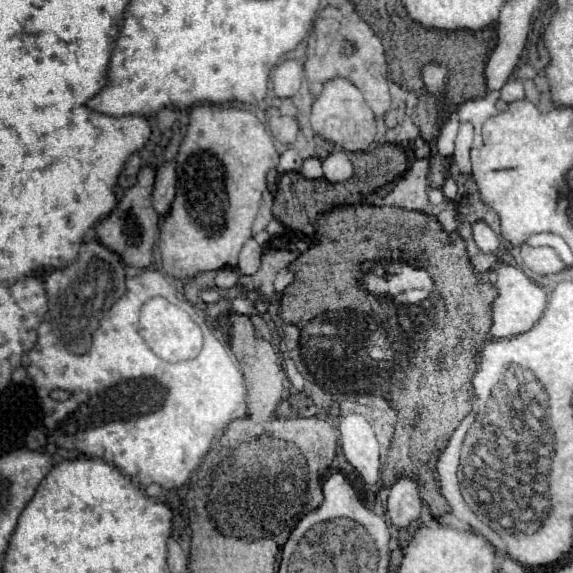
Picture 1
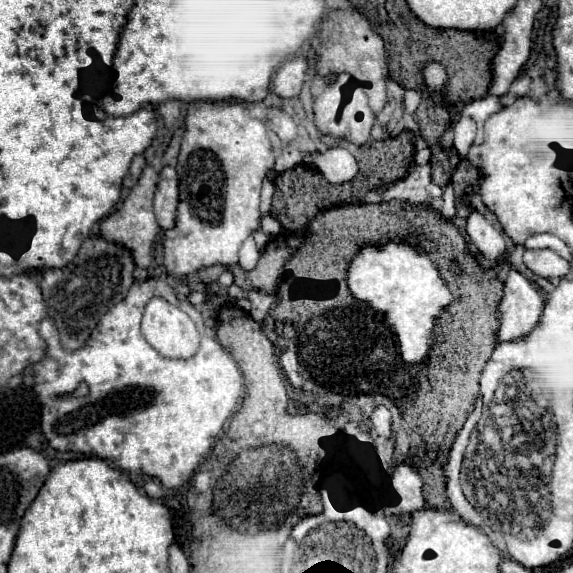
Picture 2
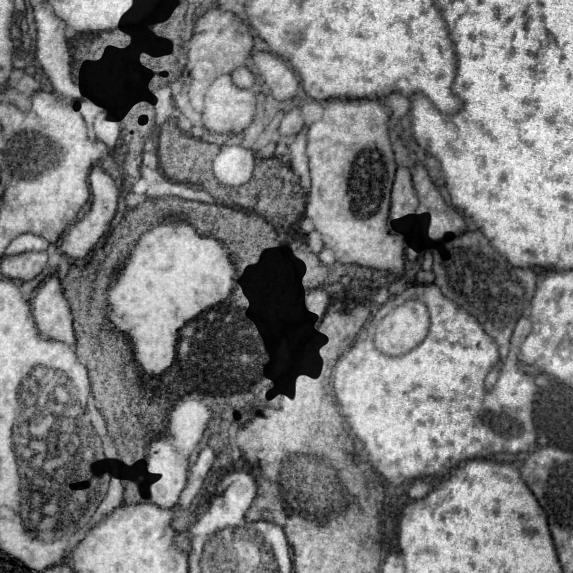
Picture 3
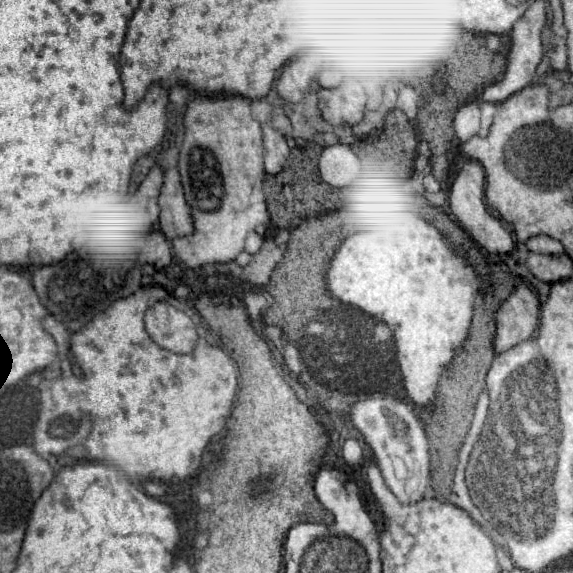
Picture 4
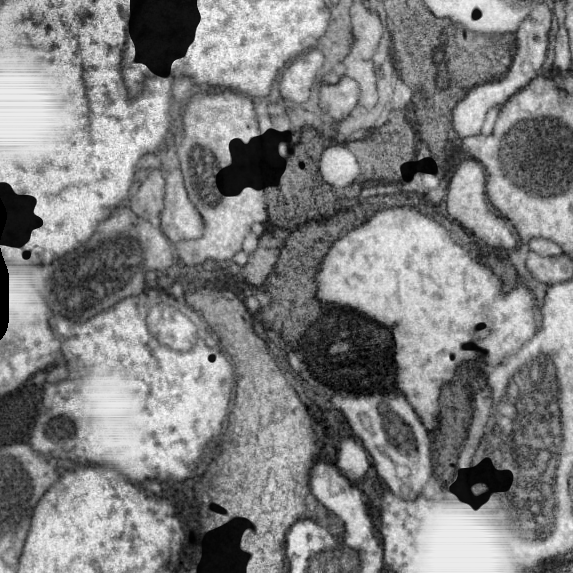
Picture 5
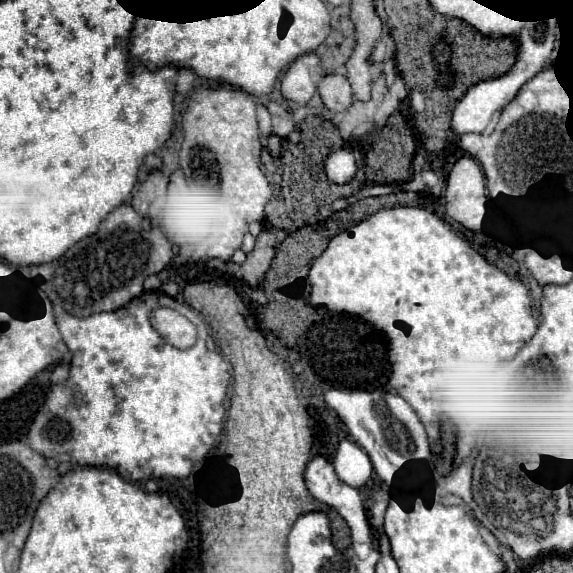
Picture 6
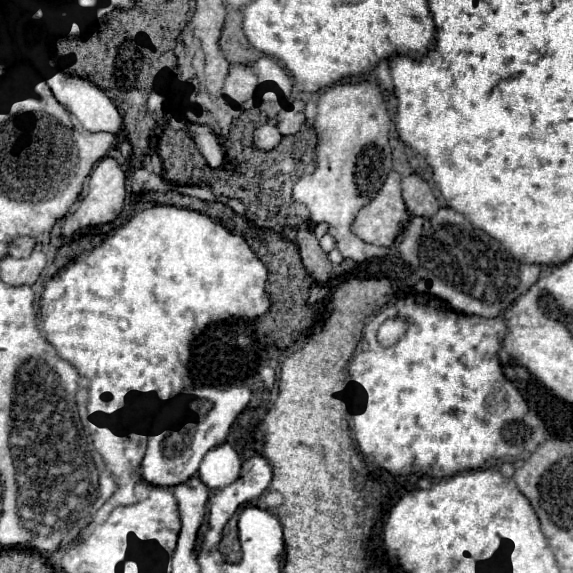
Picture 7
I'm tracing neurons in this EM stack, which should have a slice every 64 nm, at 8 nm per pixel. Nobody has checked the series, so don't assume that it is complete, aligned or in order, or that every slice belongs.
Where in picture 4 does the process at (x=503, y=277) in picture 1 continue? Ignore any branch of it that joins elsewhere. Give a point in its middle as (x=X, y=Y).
(x=517, y=319)

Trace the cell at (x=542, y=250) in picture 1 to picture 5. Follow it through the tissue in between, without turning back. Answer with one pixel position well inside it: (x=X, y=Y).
(x=548, y=271)

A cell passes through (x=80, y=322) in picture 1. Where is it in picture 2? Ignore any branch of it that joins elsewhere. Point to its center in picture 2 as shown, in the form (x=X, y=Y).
(x=75, y=298)

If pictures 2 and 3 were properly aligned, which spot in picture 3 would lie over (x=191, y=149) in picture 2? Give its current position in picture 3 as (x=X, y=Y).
(x=381, y=149)

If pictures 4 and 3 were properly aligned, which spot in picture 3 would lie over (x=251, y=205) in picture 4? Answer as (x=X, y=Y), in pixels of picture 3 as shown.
(x=321, y=205)

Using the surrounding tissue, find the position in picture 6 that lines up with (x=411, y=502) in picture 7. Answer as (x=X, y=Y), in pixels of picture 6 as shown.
(x=161, y=502)

